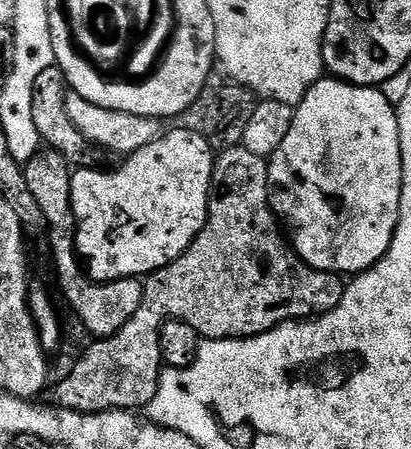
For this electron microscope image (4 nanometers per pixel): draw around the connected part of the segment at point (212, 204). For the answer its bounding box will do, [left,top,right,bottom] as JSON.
[52,146,346,412]

